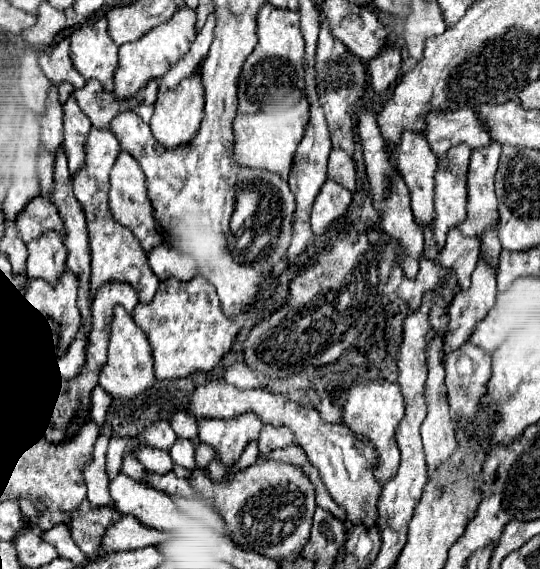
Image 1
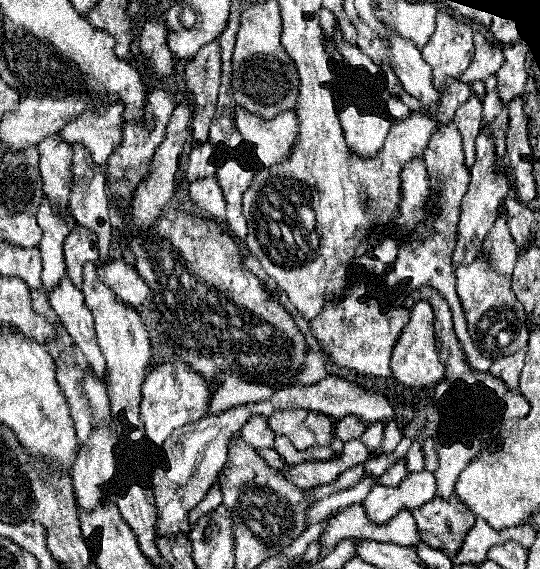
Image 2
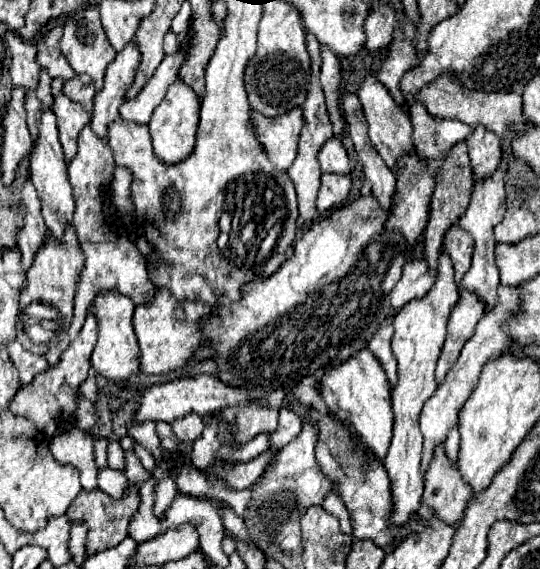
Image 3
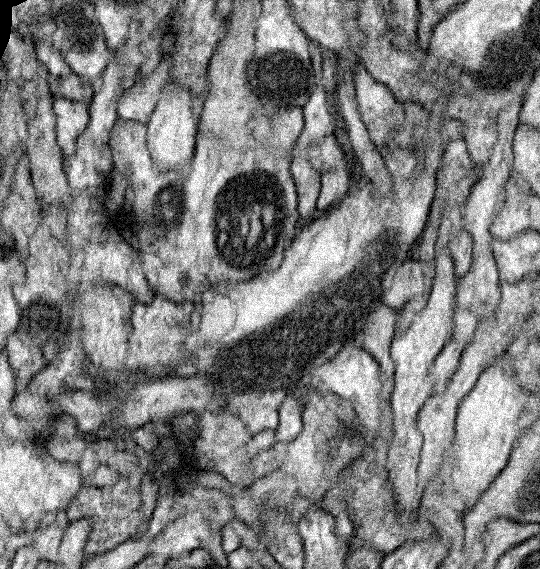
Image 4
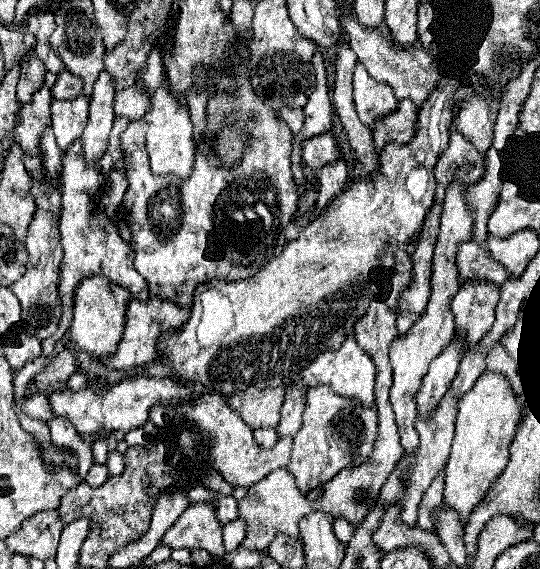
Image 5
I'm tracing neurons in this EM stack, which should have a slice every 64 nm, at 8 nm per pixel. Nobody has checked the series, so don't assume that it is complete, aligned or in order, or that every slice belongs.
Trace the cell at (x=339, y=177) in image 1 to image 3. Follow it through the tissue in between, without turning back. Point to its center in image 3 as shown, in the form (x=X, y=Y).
(x=332, y=157)

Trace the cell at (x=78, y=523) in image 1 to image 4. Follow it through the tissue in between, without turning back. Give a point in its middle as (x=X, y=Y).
(x=118, y=511)

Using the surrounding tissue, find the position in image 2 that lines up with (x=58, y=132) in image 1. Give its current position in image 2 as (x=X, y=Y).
(x=481, y=132)

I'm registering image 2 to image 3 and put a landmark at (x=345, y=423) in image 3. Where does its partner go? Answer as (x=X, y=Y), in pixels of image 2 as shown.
(x=194, y=423)

